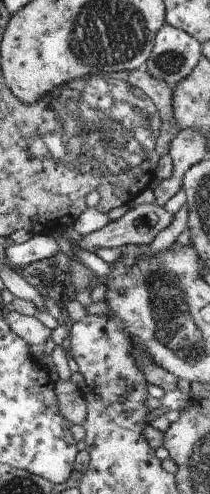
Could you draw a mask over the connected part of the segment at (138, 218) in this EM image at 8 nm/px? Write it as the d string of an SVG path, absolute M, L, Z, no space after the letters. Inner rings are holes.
M144 203L128 210L116 222L110 222L94 232L83 233L82 238L78 242L75 241L74 244L76 244L76 248L82 248L82 250L89 250L90 252L95 252L98 248L117 248L123 244L131 243L150 245L157 234L170 226L173 220L174 216L164 206L158 206L156 203Z

